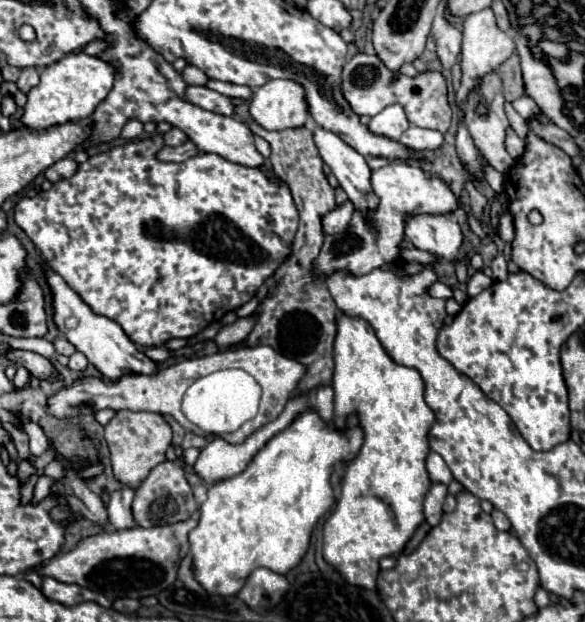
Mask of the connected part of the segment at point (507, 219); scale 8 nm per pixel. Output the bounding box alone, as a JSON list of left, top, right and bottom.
[500,213,515,243]

